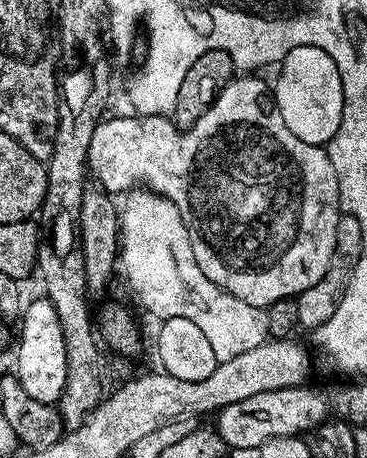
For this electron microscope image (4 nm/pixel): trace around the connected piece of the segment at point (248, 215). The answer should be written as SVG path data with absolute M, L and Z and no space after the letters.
M238 76L230 81L220 91L216 101L206 109L204 116L200 116L200 120L196 120L196 124L192 124L181 132L166 116L107 117L99 122L96 132L92 132L92 144L88 144L86 164L89 173L93 177L94 174L98 177L95 178L97 185L111 195L118 196L118 193L121 195L123 192L133 191L136 184L141 184L153 193L161 194L163 198L169 198L171 204L178 209L184 220L190 241L190 250L194 254L194 262L200 264L200 272L204 272L204 276L208 276L208 280L212 280L212 284L216 284L221 290L226 290L232 296L244 300L244 304L265 308L276 304L276 300L297 299L299 294L304 293L308 288L312 288L312 284L320 281L324 272L328 272L328 264L332 260L332 252L336 248L336 224L340 217L338 180L329 153L323 147L304 144L304 140L293 135L288 124L284 124L284 116L280 116L280 108L274 102L271 87L267 83L265 86L260 79L254 78L258 76L242 77L246 78Z

